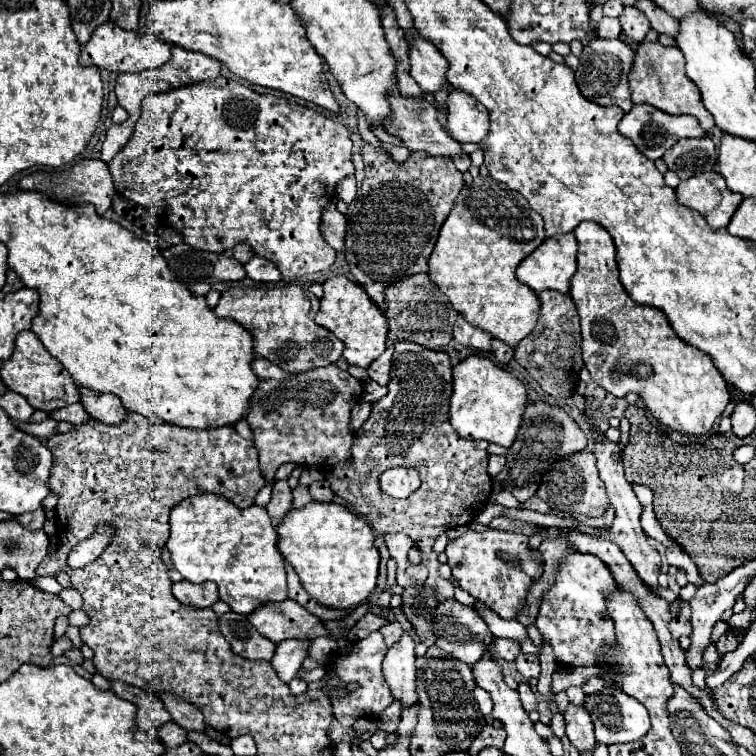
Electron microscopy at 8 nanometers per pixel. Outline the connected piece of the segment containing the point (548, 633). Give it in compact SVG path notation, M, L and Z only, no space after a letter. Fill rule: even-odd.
M570 554L556 576L556 584L542 596L536 626L556 656L556 664L564 668L602 666L606 654L616 646L612 620L606 612L606 592L616 592L618 584L596 556Z

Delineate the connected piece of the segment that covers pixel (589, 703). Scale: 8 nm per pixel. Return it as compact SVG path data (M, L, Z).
M604 688L598 694L586 696L586 708L588 708L592 722L594 722L594 728L596 728L596 740L602 744L608 744L608 746L640 740L650 728L648 710L638 700L632 700L632 696L628 696L620 690L612 690L612 688L606 690Z

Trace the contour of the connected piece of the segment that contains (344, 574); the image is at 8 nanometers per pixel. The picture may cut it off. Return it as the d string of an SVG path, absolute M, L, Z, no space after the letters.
M308 502L304 508L292 508L278 526L278 550L294 566L304 590L326 608L352 610L366 602L376 588L380 554L374 546L374 532L362 518L336 502Z

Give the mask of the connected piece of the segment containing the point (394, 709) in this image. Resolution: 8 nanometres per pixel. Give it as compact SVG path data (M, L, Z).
M394 701L378 718L376 718L377 727L379 730L395 733L398 724L401 721L402 707L400 702Z

